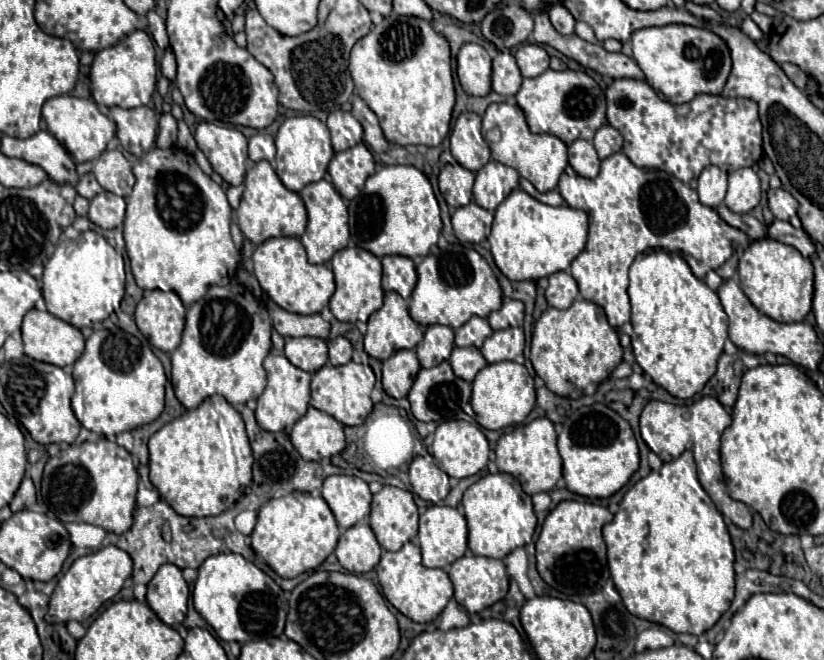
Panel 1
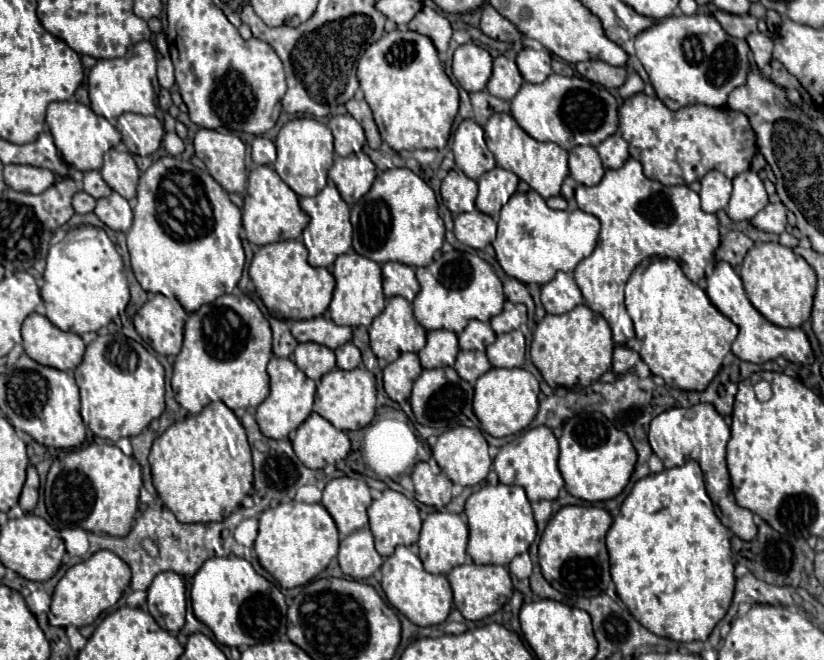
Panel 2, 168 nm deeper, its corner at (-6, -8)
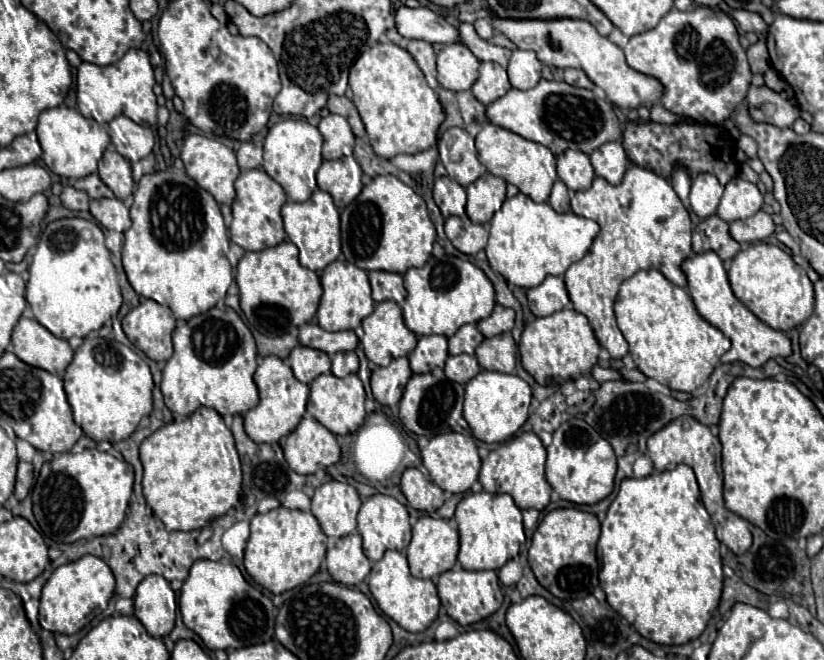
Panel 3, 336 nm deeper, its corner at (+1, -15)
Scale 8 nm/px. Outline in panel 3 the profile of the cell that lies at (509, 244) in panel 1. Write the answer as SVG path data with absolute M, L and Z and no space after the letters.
M517 193L505 199L503 207L493 215L485 253L491 269L503 275L507 283L533 289L541 285L547 275L561 277L569 265L581 261L597 233L599 225L595 221L579 217L573 211L557 213L549 203L535 203L527 195Z

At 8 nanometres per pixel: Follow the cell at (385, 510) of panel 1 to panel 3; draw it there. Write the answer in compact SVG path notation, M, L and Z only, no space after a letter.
M373 495L369 497L363 505L361 511L357 515L357 531L363 537L363 549L369 561L377 561L381 559L381 555L389 549L395 551L405 551L409 541L411 541L411 525L409 525L409 513L407 507L401 505L397 499L389 497L389 495Z

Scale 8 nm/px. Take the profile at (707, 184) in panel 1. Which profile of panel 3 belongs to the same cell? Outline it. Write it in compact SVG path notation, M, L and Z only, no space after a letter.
M701 173L691 183L691 193L689 193L691 209L703 219L711 217L717 211L721 195L723 195L723 185L717 181L717 177L711 173Z

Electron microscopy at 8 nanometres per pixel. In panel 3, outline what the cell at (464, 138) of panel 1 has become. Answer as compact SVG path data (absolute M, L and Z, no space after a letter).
M461 127L447 129L437 147L441 163L445 165L449 177L463 187L467 187L487 171L477 159L473 137Z

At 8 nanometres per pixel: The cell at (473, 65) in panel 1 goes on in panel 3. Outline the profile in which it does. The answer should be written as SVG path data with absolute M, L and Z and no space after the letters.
M463 43L445 45L437 53L437 81L451 91L467 91L477 81L481 61Z

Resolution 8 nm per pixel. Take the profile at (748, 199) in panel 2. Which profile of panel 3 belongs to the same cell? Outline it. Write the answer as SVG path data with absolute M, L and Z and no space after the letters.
M735 177L725 185L725 193L721 197L721 203L717 207L717 215L727 221L739 221L755 215L763 205L763 195L757 189L757 185Z

